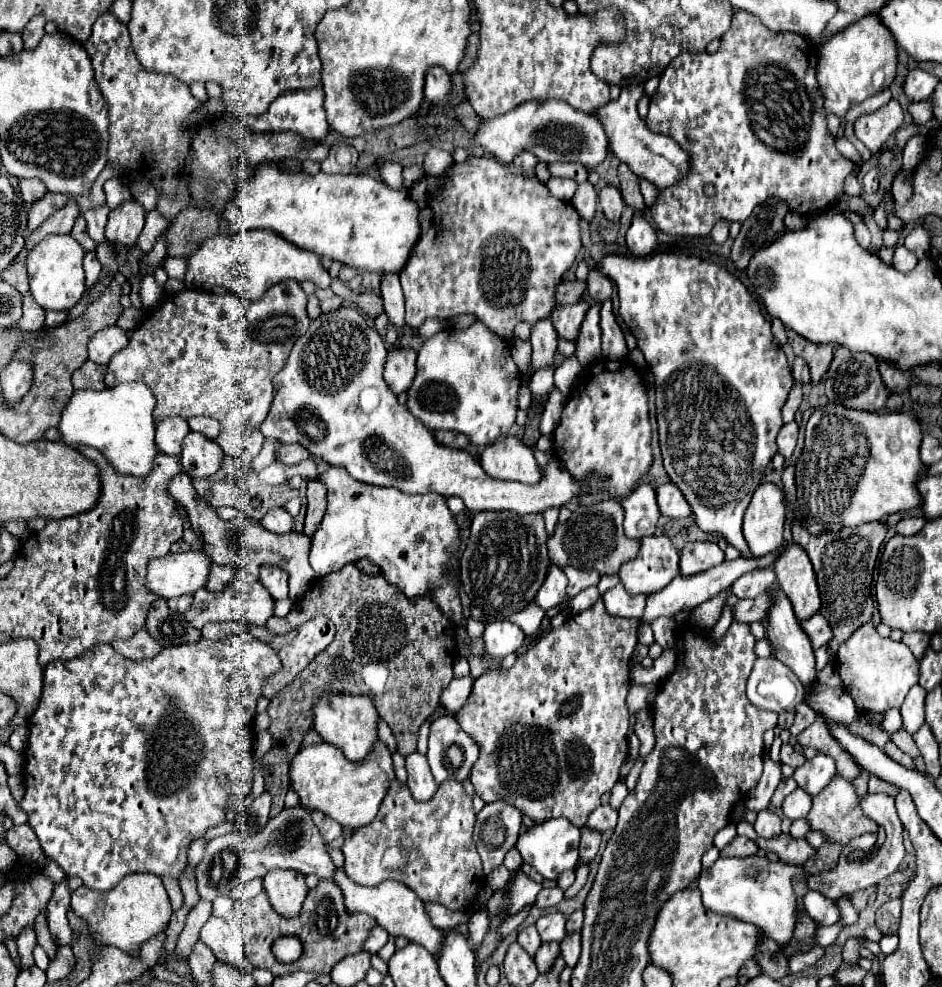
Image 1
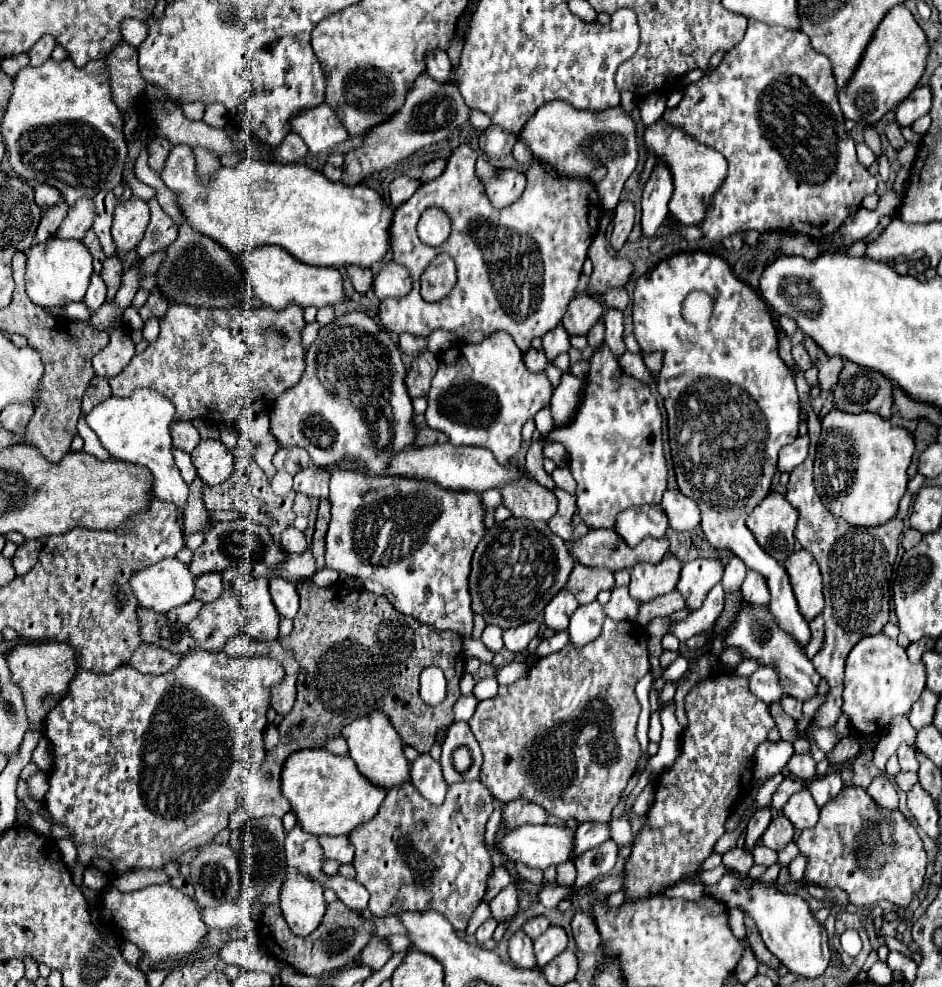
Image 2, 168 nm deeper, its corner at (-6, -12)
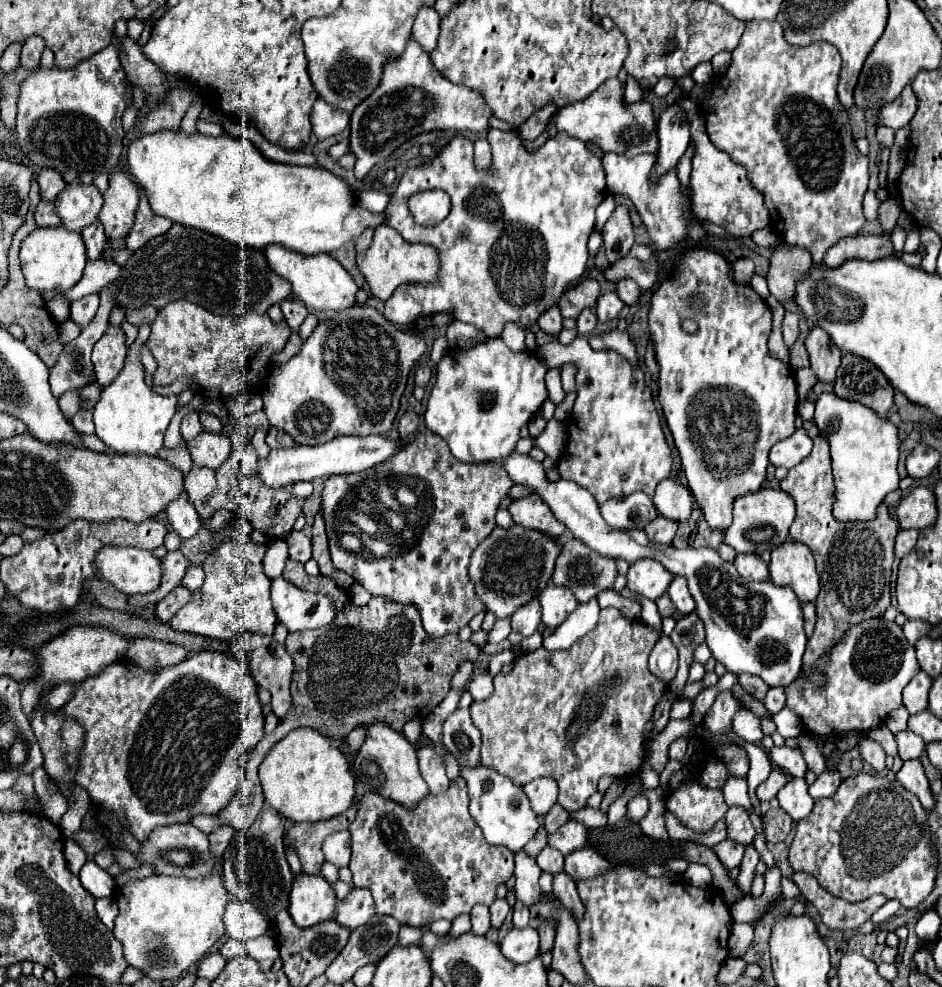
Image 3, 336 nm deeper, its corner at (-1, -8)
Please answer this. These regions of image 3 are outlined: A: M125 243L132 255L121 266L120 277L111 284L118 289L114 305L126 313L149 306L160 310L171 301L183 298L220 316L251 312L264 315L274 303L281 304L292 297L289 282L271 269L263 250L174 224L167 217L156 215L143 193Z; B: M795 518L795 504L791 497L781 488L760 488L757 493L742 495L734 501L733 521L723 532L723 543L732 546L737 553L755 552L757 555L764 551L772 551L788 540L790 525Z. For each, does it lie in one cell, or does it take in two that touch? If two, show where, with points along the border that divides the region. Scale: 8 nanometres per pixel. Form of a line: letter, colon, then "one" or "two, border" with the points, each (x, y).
A: two, border (174, 224), (165, 232), (151, 238), (132, 252)
B: one

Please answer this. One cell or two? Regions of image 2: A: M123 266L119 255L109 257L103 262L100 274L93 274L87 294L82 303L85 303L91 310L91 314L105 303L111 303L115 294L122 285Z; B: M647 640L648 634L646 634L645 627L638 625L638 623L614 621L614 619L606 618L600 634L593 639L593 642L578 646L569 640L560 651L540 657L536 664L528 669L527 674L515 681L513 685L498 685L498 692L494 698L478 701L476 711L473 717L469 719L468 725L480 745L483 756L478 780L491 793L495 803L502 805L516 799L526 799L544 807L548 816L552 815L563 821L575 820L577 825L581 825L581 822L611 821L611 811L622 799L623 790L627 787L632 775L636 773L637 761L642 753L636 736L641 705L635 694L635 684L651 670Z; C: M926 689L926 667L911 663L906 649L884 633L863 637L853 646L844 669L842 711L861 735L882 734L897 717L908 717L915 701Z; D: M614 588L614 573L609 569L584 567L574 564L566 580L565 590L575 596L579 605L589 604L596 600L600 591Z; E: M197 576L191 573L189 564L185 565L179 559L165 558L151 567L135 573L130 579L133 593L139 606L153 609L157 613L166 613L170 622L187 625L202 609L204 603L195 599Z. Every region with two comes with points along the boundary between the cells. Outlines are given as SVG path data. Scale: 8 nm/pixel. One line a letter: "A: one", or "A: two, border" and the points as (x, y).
A: two, border (100, 273), (106, 288), (106, 302)
B: one
C: one
D: one
E: two, border (194, 598), (174, 606), (166, 613)

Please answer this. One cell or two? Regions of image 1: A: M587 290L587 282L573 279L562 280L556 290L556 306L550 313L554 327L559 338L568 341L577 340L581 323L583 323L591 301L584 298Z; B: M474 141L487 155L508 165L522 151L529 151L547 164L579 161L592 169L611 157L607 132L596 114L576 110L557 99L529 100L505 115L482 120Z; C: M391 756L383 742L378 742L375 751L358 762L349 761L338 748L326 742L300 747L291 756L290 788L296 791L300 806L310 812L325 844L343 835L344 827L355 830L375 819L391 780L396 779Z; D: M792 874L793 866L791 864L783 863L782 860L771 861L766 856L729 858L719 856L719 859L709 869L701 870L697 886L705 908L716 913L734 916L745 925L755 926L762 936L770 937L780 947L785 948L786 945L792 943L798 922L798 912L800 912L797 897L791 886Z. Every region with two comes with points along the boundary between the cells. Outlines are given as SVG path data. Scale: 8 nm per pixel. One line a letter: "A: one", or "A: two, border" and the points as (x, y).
A: two, border (583, 298), (572, 303), (556, 306)
B: one
C: two, border (310, 812), (319, 811), (333, 818), (343, 827)
D: one

